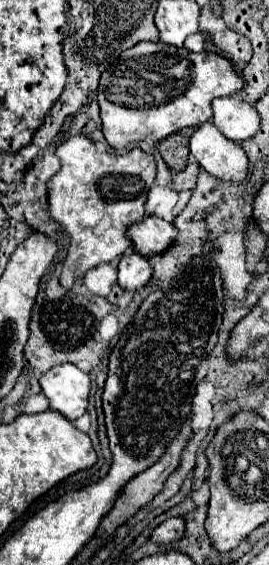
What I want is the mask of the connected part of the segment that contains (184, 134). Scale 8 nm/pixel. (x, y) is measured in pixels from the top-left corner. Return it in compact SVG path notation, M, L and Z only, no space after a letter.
M183 128L165 140L157 142L157 150L161 152L163 160L171 170L183 170L187 166L187 156L189 156L189 138L195 128Z

